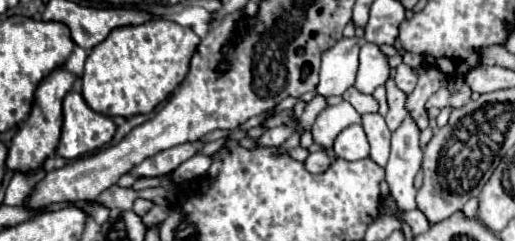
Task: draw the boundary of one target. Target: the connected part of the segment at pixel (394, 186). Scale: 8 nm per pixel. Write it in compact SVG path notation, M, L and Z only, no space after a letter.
M405 118L403 124L391 136L391 158L385 166L385 180L389 192L395 200L397 210L415 208L415 174L421 168L421 148L419 148L419 128L411 118Z

